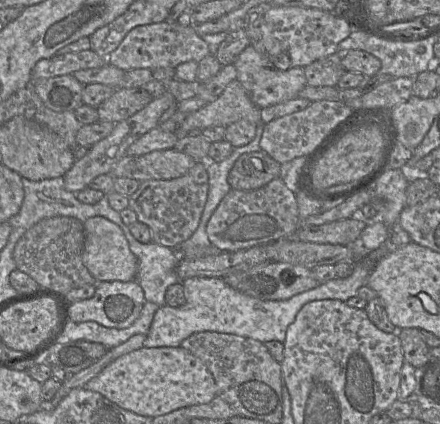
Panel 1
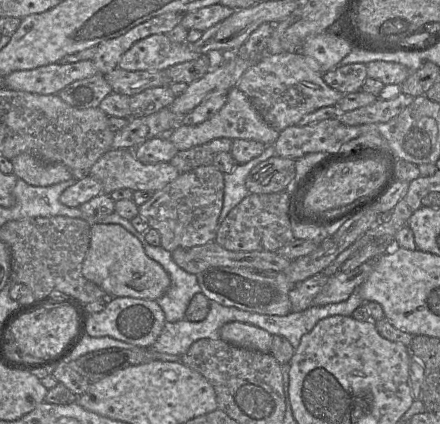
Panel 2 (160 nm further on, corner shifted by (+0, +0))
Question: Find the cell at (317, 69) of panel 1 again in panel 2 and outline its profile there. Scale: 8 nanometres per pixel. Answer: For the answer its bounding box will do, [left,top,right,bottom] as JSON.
[323,63,367,94]

